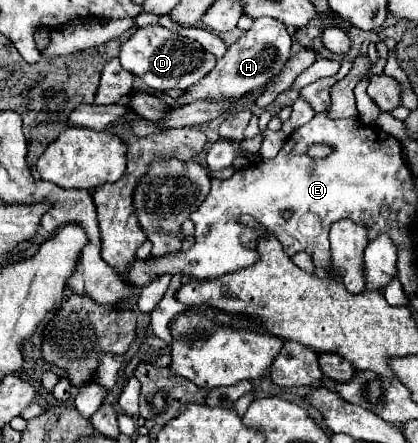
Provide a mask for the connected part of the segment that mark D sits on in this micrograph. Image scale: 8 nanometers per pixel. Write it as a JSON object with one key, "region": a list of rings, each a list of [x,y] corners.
{"region":[[[163,25],[139,27],[129,41],[119,51],[119,61],[123,69],[141,77],[149,89],[167,91],[167,89],[187,89],[195,81],[203,79],[215,65],[215,55],[207,53],[197,41],[179,35],[177,31],[165,29]]]}

